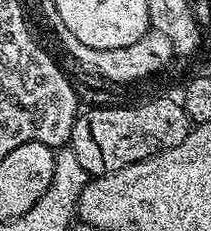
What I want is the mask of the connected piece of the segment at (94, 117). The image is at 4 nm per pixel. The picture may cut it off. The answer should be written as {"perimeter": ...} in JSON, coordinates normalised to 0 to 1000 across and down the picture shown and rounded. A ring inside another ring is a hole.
{"perimeter":[[[711,429],[697,446],[673,446],[659,463],[445,463],[427,485],[374,494],[370,519],[351,528],[351,554],[332,580],[322,623],[327,649],[360,662],[360,688],[431,766],[507,758],[536,740],[588,732],[630,706],[682,697],[725,671],[754,671],[768,654],[815,645],[891,593],[910,563],[910,537],[882,476],[858,442],[806,429]]]}

